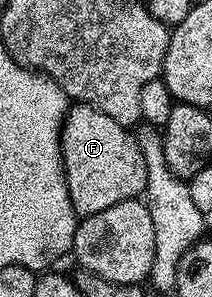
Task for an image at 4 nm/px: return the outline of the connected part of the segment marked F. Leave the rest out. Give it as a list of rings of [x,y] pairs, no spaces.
[[[75,104],[68,109],[67,118],[63,122],[63,133],[59,135],[65,180],[69,188],[69,200],[73,204],[76,215],[86,216],[105,212],[105,208],[113,208],[113,204],[121,204],[121,200],[139,198],[146,188],[146,164],[141,148],[136,142],[136,135],[117,120],[112,120],[92,106]]]

